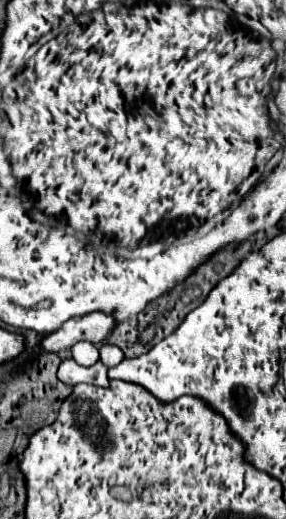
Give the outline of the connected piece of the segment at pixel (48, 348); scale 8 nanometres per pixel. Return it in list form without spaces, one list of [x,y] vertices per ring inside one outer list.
[[[93,312],[89,316],[69,320],[57,332],[51,332],[49,336],[45,336],[37,348],[39,352],[59,352],[59,350],[71,348],[81,340],[89,340],[99,346],[111,334],[113,326],[115,324],[113,320],[109,320],[109,316],[101,316]]]

